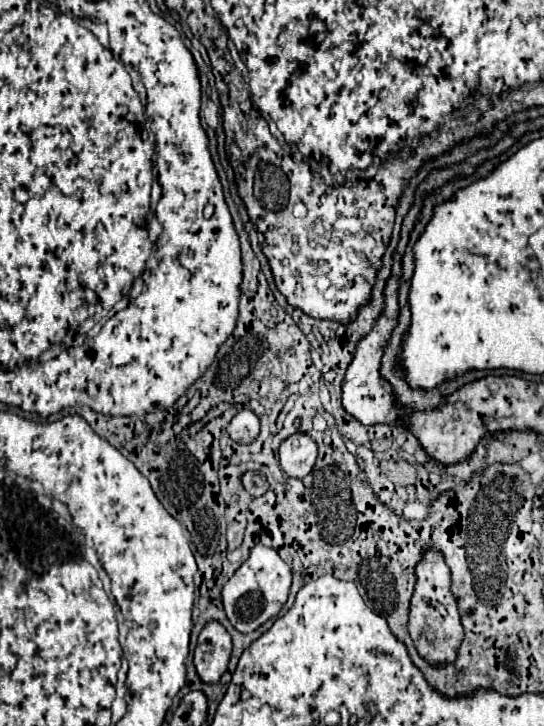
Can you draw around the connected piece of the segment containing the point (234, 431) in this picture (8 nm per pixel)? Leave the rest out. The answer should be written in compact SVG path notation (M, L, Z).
M250 410L236 414L228 426L228 434L238 444L252 444L260 434L260 420Z

